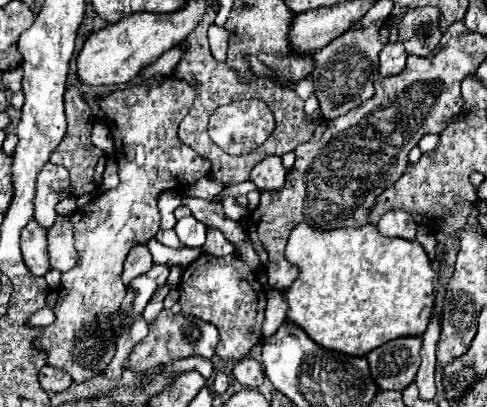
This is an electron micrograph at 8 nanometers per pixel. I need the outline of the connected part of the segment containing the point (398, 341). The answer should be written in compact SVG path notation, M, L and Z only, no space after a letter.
M421 336L395 338L367 354L371 376L381 390L405 390L421 364Z

